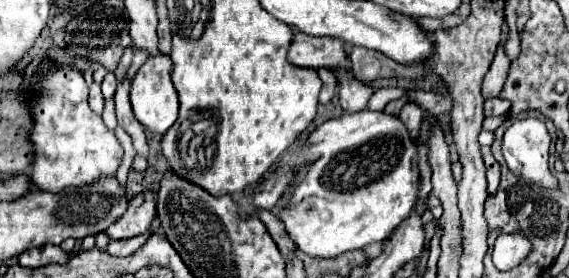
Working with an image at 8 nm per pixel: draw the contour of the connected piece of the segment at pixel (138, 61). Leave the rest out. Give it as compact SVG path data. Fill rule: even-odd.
M133 43L130 46L134 51L134 57L132 60L132 64L127 72L127 77L129 79L132 79L141 65L143 65L143 63L145 63L145 61L148 59L148 55L144 51L139 51L139 49L137 49L137 47L133 45Z

